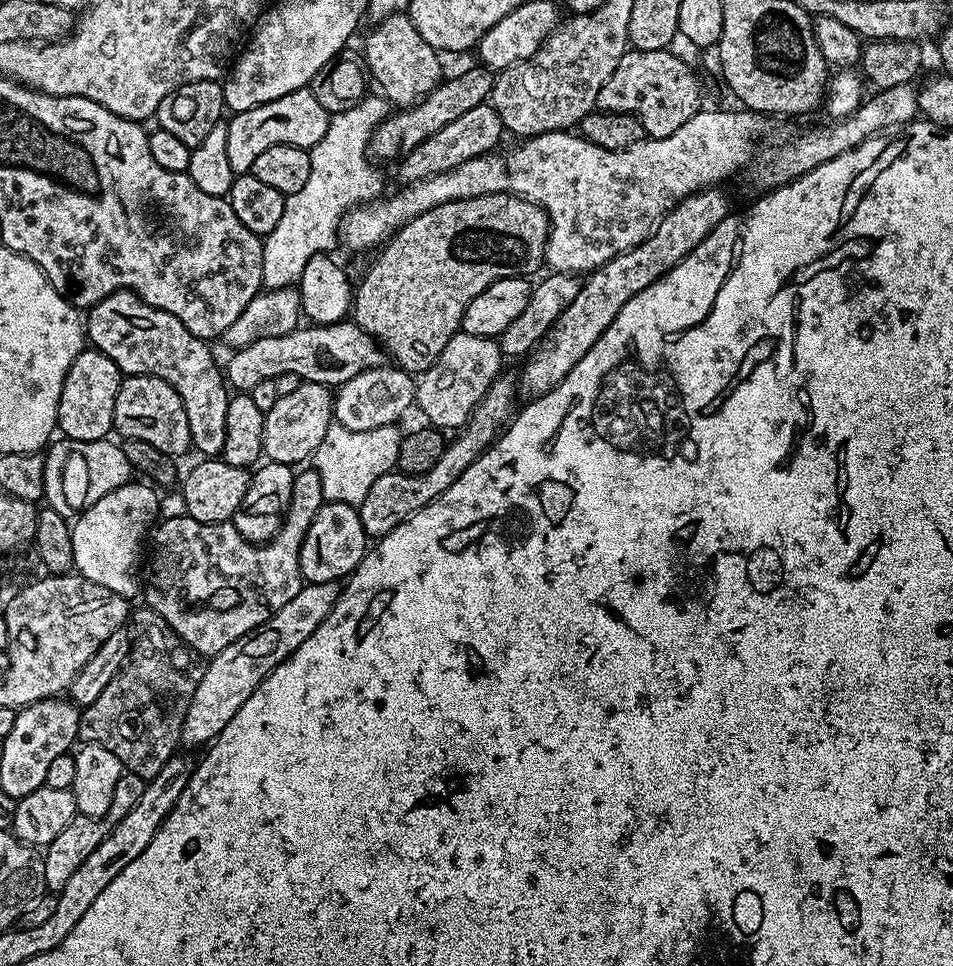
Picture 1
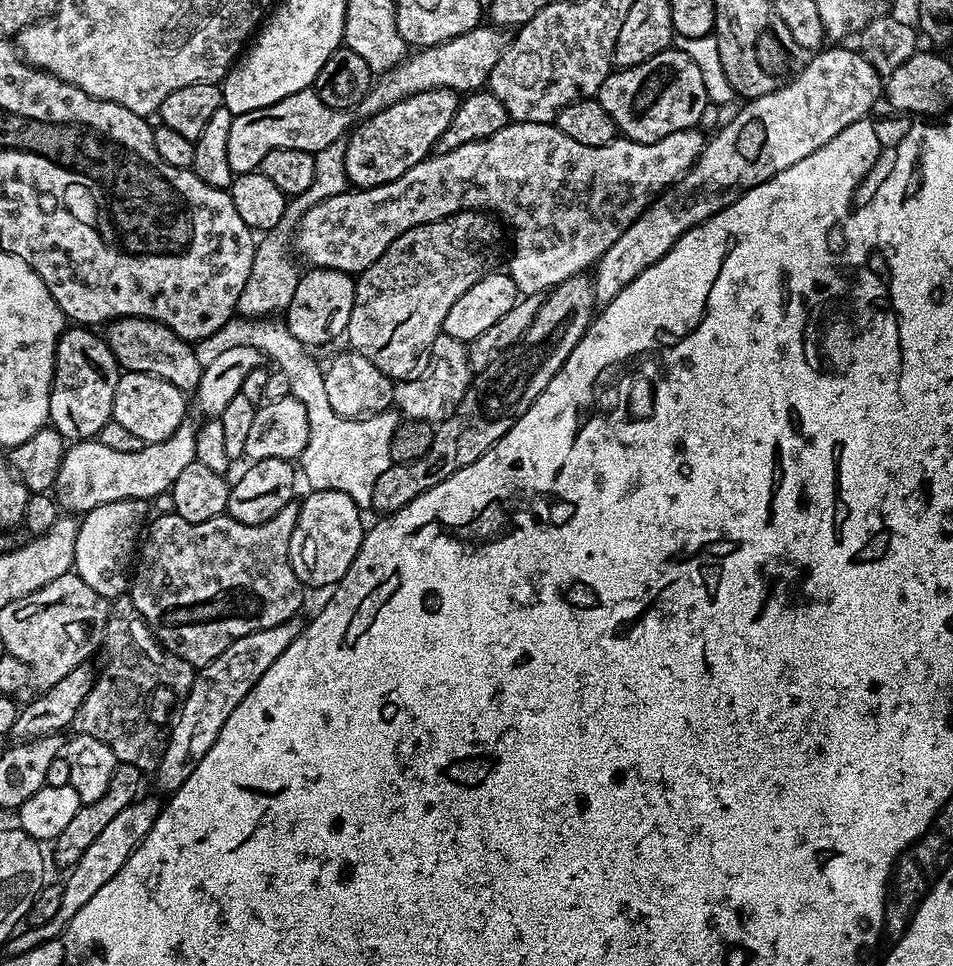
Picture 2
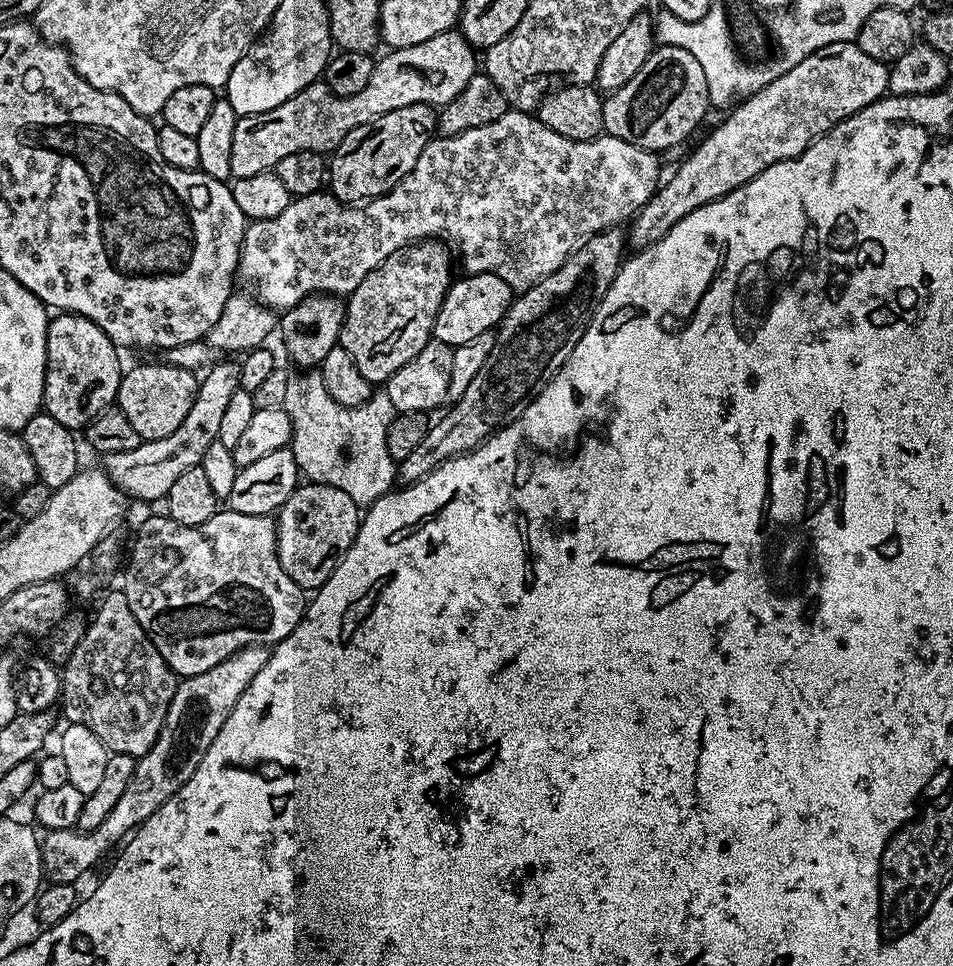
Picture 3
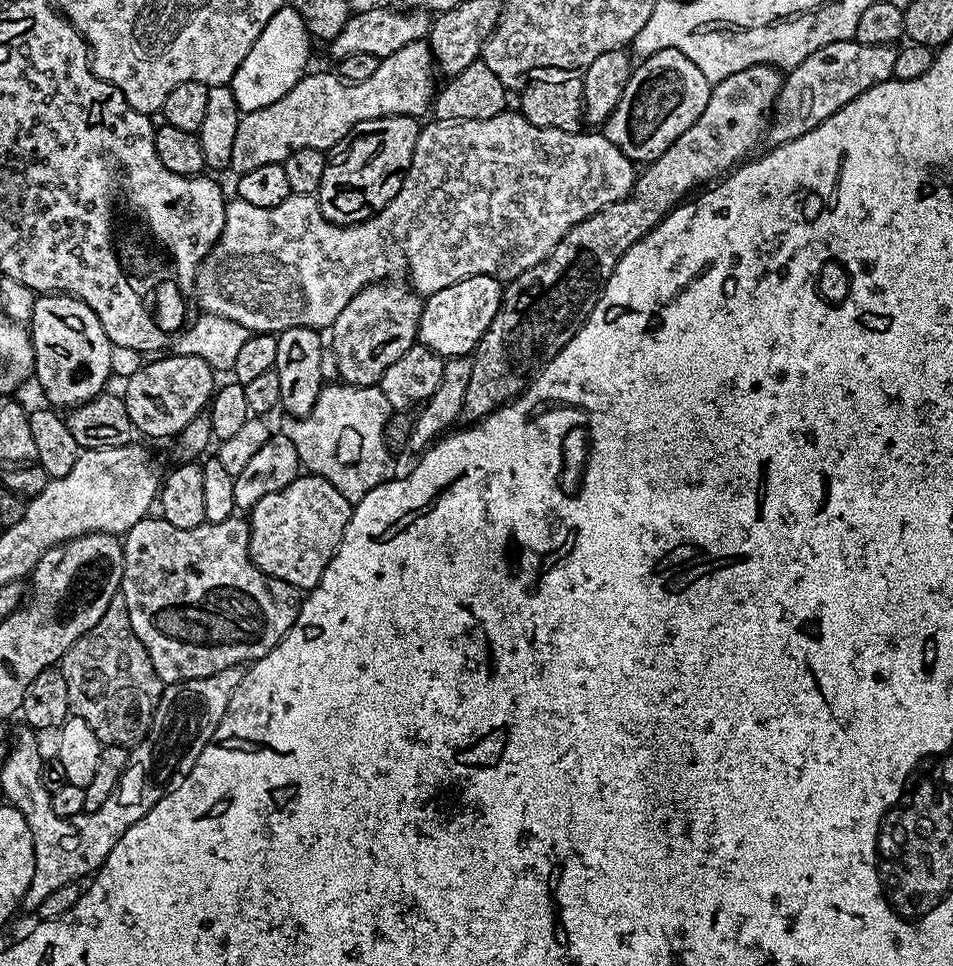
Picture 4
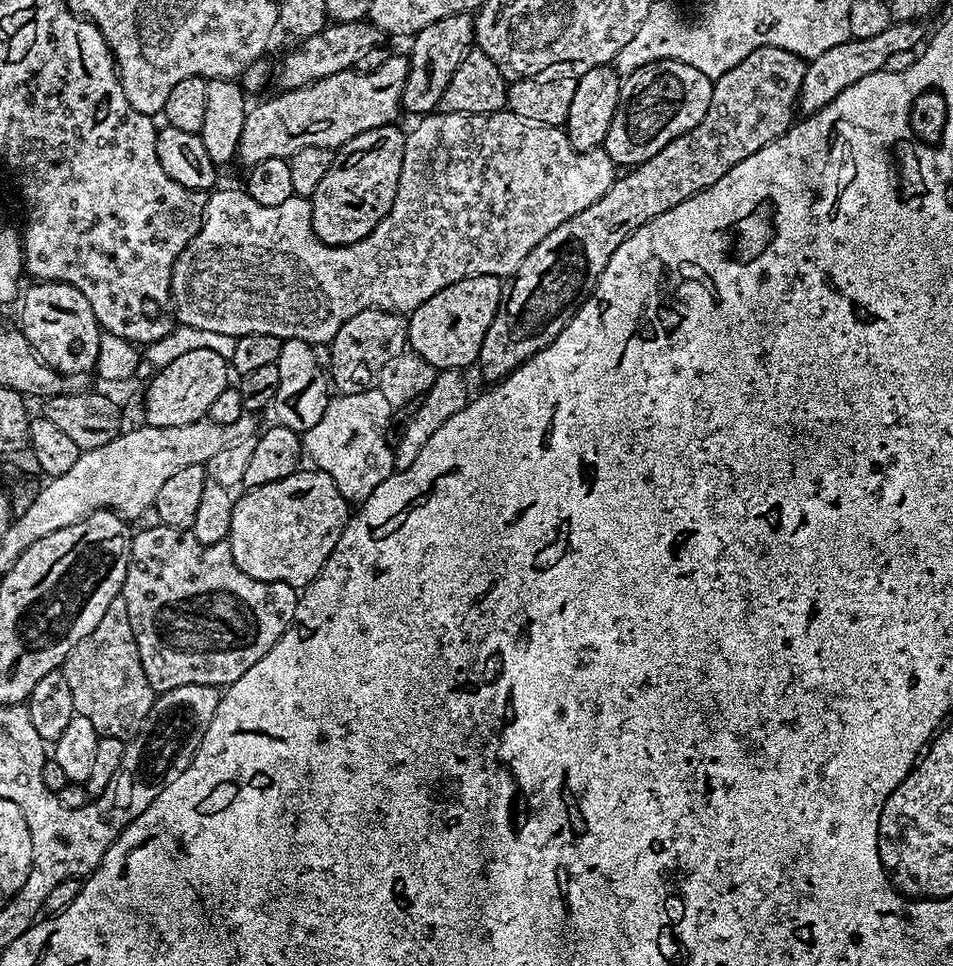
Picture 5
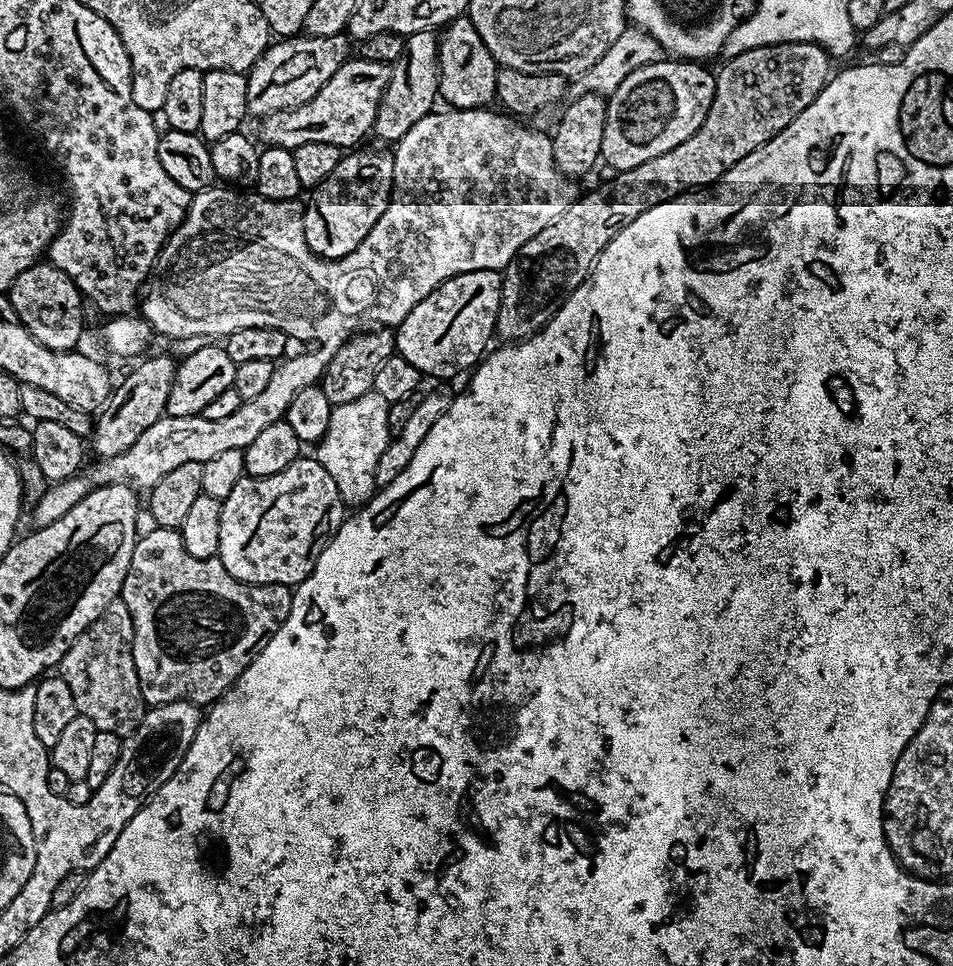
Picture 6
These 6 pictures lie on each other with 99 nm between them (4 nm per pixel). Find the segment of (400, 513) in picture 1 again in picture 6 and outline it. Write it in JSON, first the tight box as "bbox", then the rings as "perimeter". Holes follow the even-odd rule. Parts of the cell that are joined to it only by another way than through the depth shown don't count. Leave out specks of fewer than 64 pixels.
{"bbox":[496,42,830,342],"perimeter":[[[782,42],[770,46],[758,46],[754,50],[746,50],[737,56],[729,56],[723,61],[720,72],[715,73],[716,89],[714,102],[710,102],[710,110],[702,122],[702,126],[686,142],[674,146],[674,150],[666,150],[666,154],[658,154],[658,158],[650,158],[650,162],[642,162],[642,166],[634,166],[625,172],[612,174],[605,184],[592,188],[588,193],[577,195],[572,205],[563,212],[557,220],[550,222],[546,230],[538,230],[526,246],[518,250],[515,258],[503,269],[502,279],[504,285],[500,291],[500,309],[496,319],[497,337],[501,336],[504,342],[519,342],[528,340],[536,332],[542,331],[550,322],[550,318],[560,309],[564,299],[579,286],[583,280],[588,279],[592,267],[596,264],[598,254],[606,250],[610,238],[618,234],[638,214],[642,214],[650,206],[658,206],[675,196],[683,196],[693,190],[704,190],[716,183],[746,154],[758,150],[770,138],[774,138],[818,94],[827,86],[830,79],[828,51],[822,46],[810,42]]]}

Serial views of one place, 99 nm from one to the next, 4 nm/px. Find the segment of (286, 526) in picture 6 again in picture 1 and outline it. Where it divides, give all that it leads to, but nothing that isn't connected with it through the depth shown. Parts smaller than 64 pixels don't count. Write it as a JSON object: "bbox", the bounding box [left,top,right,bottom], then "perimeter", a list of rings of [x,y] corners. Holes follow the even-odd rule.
{"bbox":[300,502,370,584],"perimeter":[[[326,502],[314,514],[300,551],[300,573],[309,584],[335,584],[351,576],[370,547],[370,537],[362,530],[359,511],[349,504]]]}

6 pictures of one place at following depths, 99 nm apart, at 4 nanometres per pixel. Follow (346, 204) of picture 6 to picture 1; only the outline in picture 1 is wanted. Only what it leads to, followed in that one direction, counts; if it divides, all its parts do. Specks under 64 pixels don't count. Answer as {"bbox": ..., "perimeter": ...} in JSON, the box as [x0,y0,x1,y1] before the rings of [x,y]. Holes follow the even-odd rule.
{"bbox":[368,66,493,162],"perimeter":[[[483,66],[468,68],[449,80],[448,77],[441,79],[430,95],[423,96],[410,108],[393,111],[387,119],[381,121],[369,140],[368,152],[371,159],[376,162],[395,161],[401,154],[407,154],[414,146],[430,138],[430,134],[442,130],[446,122],[454,122],[454,118],[466,114],[466,110],[474,110],[474,106],[485,103],[491,97],[493,79],[493,73]]]}

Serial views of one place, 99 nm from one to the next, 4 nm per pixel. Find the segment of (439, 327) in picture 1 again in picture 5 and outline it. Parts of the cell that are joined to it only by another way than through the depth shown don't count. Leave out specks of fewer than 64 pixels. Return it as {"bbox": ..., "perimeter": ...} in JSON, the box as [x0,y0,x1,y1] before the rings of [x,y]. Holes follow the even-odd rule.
{"bbox":[330,308,408,395],"perimeter":[[[367,308],[358,314],[354,314],[354,318],[350,318],[345,322],[342,330],[338,330],[337,336],[330,343],[332,349],[331,387],[339,395],[358,394],[371,389],[376,383],[377,376],[380,375],[382,366],[386,366],[386,362],[390,362],[390,358],[394,358],[399,352],[405,351],[407,343],[408,326],[405,317],[401,313],[386,308]]]}

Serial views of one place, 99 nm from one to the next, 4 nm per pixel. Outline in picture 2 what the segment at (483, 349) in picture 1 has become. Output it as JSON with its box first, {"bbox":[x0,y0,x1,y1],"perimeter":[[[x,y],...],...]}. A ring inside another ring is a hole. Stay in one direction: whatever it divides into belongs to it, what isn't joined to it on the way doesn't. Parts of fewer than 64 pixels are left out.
{"bbox":[395,335,474,426],"perimeter":[[[438,335],[428,347],[426,359],[419,371],[395,385],[395,407],[407,419],[428,420],[435,426],[458,410],[458,402],[462,402],[466,390],[472,387],[473,375],[474,369],[468,360],[465,341]]]}

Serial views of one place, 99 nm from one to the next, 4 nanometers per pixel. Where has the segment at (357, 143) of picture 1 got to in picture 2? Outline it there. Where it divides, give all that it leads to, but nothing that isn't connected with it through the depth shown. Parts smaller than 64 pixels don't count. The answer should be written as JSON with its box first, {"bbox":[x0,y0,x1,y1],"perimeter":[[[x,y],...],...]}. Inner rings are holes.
{"bbox":[237,141,348,317],"perimeter":[[[345,141],[331,143],[325,150],[315,153],[314,182],[302,194],[291,197],[278,226],[265,233],[256,245],[254,263],[238,298],[237,313],[243,317],[267,317],[287,311],[299,280],[289,242],[297,225],[308,209],[318,202],[347,191],[348,175],[345,172]],[[288,242],[288,246],[287,246]],[[280,311],[280,312],[278,312]]]}

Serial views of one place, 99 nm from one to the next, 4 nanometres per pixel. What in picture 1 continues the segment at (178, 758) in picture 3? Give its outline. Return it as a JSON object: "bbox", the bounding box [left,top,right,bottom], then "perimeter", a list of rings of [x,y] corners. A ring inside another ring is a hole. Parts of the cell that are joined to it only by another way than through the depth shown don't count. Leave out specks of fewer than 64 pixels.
{"bbox":[180,584,341,748],"perimeter":[[[309,584],[304,587],[278,610],[262,626],[258,626],[250,634],[238,638],[226,650],[222,650],[217,656],[211,657],[205,663],[202,682],[198,682],[198,690],[194,690],[194,698],[190,698],[190,706],[186,710],[184,725],[180,731],[181,741],[190,747],[196,748],[199,744],[207,745],[219,736],[225,726],[242,710],[242,702],[258,690],[258,686],[265,680],[283,660],[290,658],[322,622],[334,610],[336,600],[340,597],[341,585],[335,584]]]}

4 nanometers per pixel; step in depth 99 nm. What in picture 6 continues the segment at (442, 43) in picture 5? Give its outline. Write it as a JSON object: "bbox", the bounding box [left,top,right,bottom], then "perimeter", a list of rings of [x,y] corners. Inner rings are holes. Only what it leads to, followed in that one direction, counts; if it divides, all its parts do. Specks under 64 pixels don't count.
{"bbox":[372,31,440,141],"perimeter":[[[435,31],[419,32],[407,37],[404,49],[395,64],[391,65],[390,82],[378,102],[378,114],[374,118],[372,132],[377,141],[400,140],[414,122],[422,122],[438,104],[440,91],[440,44]]]}

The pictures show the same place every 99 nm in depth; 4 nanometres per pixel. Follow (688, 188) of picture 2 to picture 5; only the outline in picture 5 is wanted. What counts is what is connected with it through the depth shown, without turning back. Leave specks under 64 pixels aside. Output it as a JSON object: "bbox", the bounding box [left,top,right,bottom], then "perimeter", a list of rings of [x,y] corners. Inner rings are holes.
{"bbox":[799,20,925,114],"perimeter":[[[914,20],[901,24],[894,22],[886,30],[882,30],[882,34],[874,34],[874,38],[849,38],[838,46],[830,46],[826,54],[818,54],[818,58],[814,58],[808,64],[806,78],[802,78],[799,111],[811,114],[822,110],[827,104],[834,102],[834,98],[838,98],[838,94],[842,94],[846,86],[854,86],[854,82],[862,82],[862,78],[884,71],[886,61],[893,53],[897,53],[898,50],[919,49],[925,39],[924,27],[923,23]]]}

